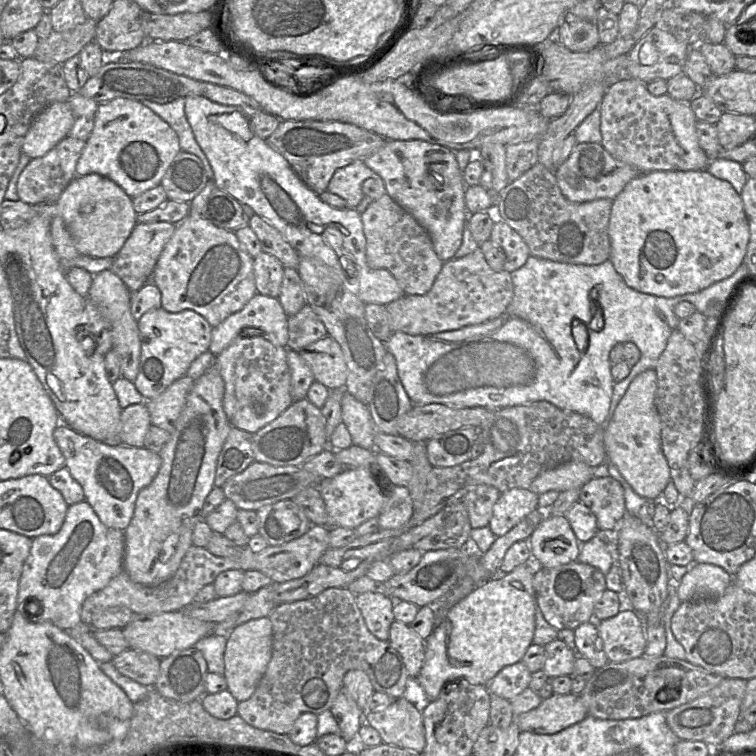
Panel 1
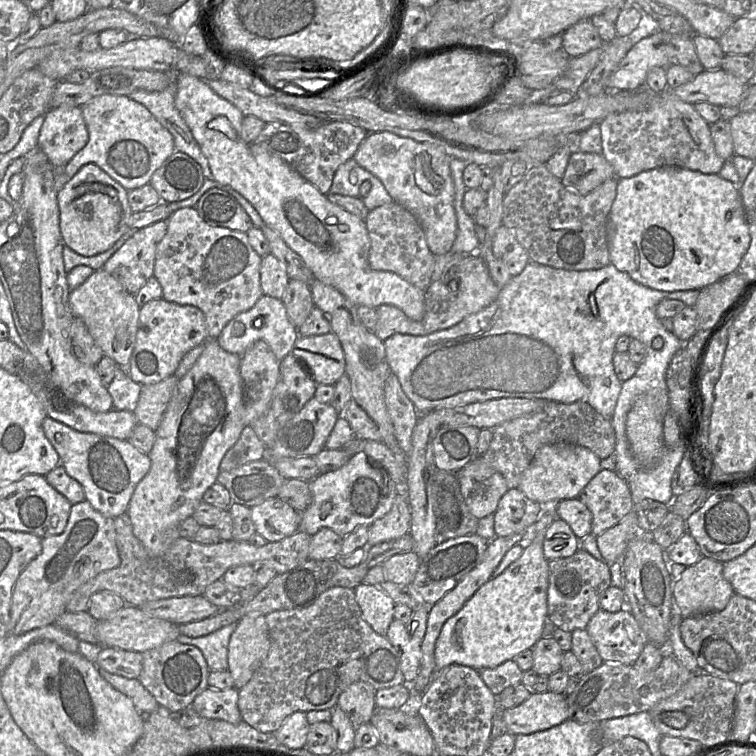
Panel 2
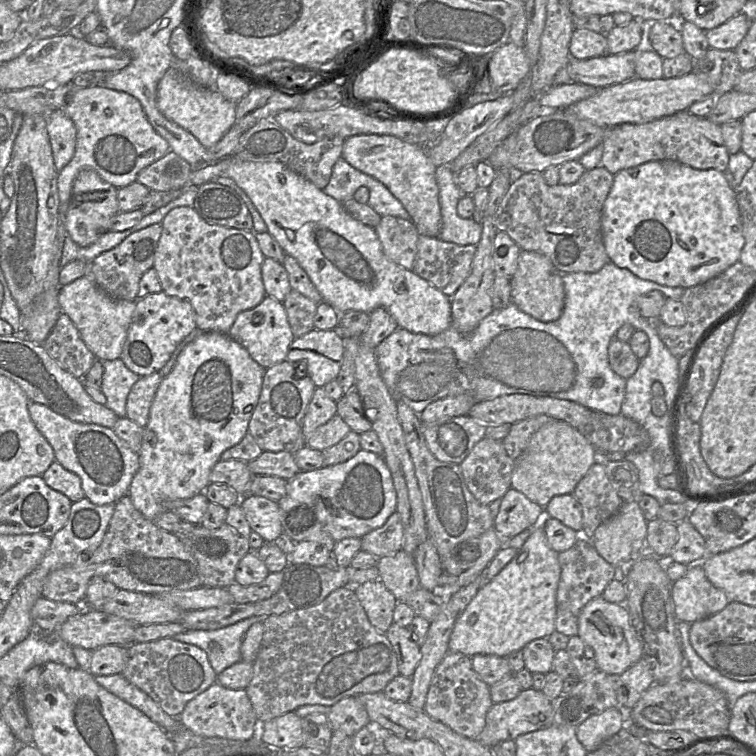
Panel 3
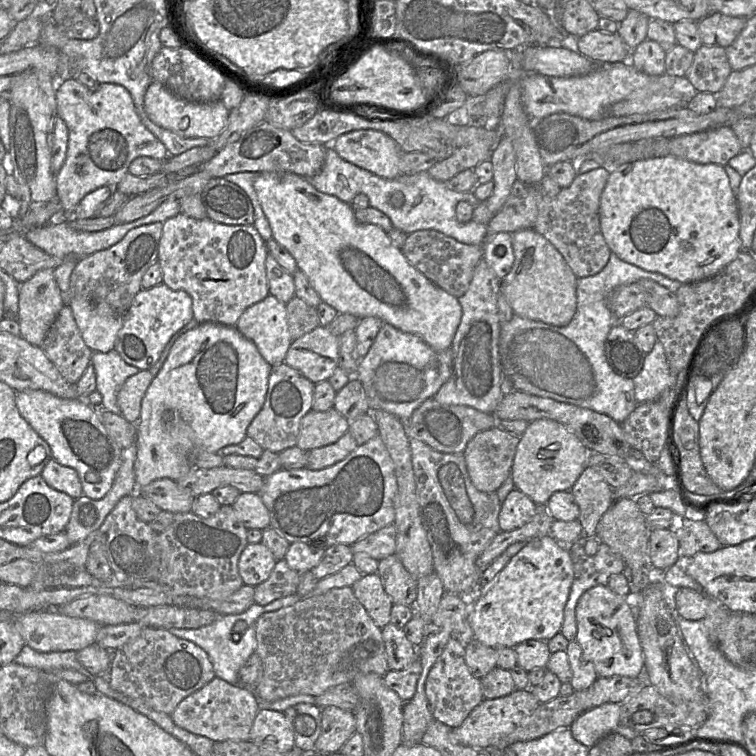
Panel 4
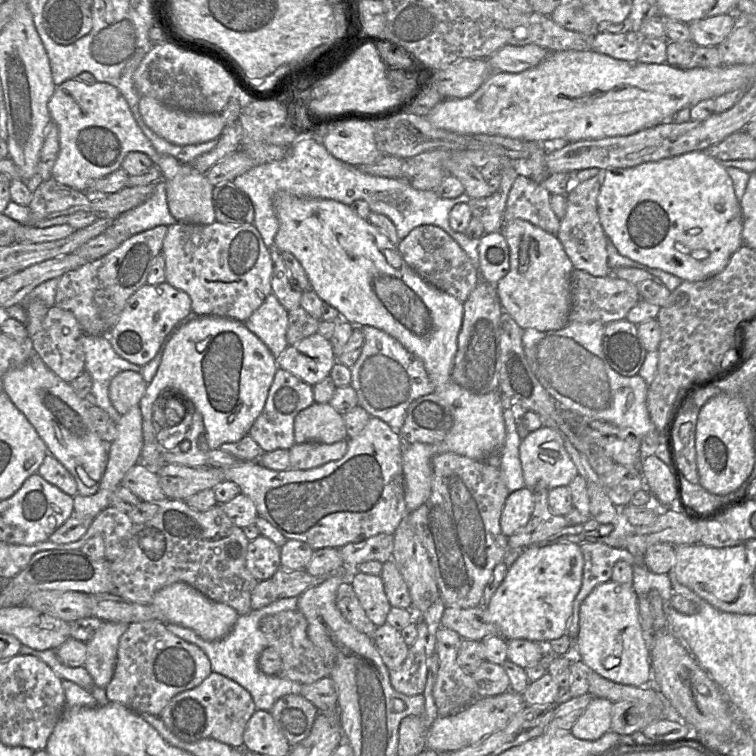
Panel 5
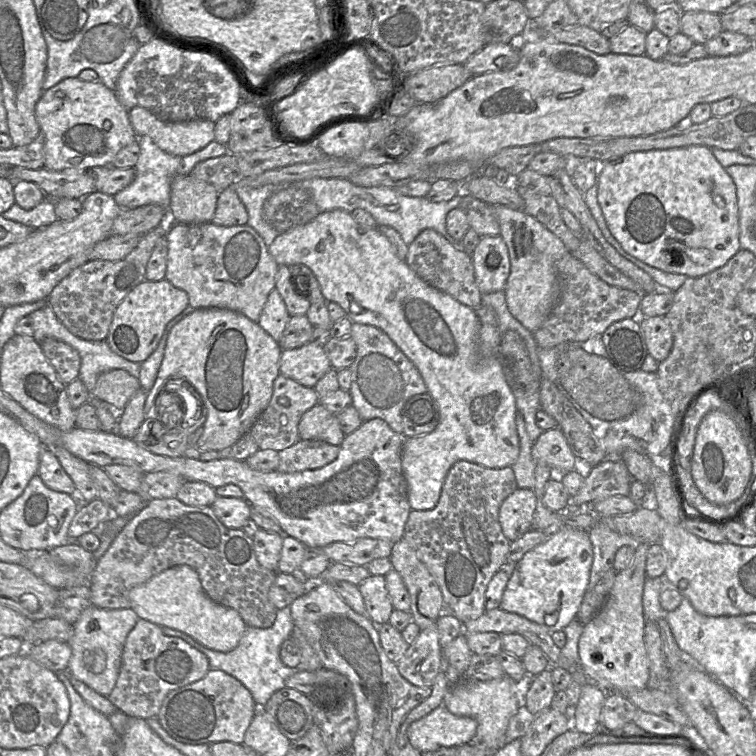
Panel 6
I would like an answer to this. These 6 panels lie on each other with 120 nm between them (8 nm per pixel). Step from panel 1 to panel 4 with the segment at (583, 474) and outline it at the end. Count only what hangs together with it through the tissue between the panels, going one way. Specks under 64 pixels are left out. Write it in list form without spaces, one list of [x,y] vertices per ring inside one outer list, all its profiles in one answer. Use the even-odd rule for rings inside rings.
[[[538,419],[528,424],[516,449],[511,476],[514,486],[535,504],[545,505],[557,491],[570,491],[587,466],[589,451],[564,425],[551,419]]]

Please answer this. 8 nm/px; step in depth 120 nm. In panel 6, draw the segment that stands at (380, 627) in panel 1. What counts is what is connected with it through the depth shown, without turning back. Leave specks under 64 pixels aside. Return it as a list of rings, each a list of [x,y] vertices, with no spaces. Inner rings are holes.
[[[370,575],[358,588],[364,600],[366,615],[375,625],[386,624],[394,607],[386,587],[385,576]]]

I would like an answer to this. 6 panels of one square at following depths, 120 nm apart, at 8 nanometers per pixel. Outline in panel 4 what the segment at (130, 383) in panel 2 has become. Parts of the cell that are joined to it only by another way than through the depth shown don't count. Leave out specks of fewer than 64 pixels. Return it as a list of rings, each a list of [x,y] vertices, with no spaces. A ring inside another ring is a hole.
[[[116,349],[107,353],[93,352],[91,365],[96,373],[96,391],[102,396],[101,408],[120,415],[118,392],[124,382],[140,370],[127,364]]]

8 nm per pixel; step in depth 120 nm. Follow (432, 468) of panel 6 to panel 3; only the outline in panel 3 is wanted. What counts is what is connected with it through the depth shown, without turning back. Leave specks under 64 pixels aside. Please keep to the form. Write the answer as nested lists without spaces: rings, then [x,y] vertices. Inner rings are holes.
[[[224,157],[217,161],[217,165],[220,166],[220,176],[227,176],[233,179],[237,186],[240,187],[251,199],[255,208],[264,220],[267,226],[268,233],[279,243],[285,254],[290,255],[297,260],[297,262],[304,269],[312,283],[319,291],[323,301],[330,304],[339,313],[345,313],[348,311],[362,311],[370,313],[377,308],[383,308],[395,319],[399,328],[403,328],[414,333],[421,333],[426,335],[440,334],[452,325],[450,297],[435,288],[428,281],[418,276],[414,271],[407,270],[390,260],[383,252],[381,242],[375,232],[375,229],[364,225],[360,221],[353,218],[345,210],[342,203],[338,202],[333,197],[325,194],[311,181],[302,177],[301,175],[280,162],[238,161],[230,157]]]

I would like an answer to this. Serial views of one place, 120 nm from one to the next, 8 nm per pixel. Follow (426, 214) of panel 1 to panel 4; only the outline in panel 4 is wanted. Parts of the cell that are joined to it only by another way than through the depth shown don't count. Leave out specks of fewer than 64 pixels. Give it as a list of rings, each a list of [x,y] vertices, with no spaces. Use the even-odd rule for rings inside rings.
[[[370,129],[354,130],[340,135],[330,145],[345,161],[348,161],[362,169],[365,169],[379,177],[386,179],[394,179],[401,175],[399,170],[399,161],[402,156],[402,153],[406,152],[402,152],[399,145],[391,137],[389,137],[383,132]]]

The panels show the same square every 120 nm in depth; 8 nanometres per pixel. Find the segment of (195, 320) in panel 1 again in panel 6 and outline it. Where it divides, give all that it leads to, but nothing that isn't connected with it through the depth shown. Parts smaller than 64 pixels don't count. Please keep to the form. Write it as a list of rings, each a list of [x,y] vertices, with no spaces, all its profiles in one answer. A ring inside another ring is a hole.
[[[144,280],[127,294],[115,310],[106,341],[116,354],[141,364],[156,349],[167,324],[187,306],[188,294],[168,280]]]

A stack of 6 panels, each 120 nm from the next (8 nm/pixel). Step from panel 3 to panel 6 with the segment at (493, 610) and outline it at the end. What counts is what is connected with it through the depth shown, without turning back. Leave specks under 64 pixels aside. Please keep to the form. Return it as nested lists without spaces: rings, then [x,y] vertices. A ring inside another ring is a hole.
[[[571,527],[551,530],[545,542],[528,551],[516,563],[499,607],[546,627],[550,633],[563,630],[576,619],[588,588],[592,562],[589,531]]]

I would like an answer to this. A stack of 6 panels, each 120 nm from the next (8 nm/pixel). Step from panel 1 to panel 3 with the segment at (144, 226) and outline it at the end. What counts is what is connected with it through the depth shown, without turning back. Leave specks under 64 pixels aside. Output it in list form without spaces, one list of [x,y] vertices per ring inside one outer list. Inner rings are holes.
[[[162,223],[151,224],[126,237],[114,248],[86,263],[84,276],[113,298],[136,301],[142,275],[154,264],[155,251],[162,232]]]

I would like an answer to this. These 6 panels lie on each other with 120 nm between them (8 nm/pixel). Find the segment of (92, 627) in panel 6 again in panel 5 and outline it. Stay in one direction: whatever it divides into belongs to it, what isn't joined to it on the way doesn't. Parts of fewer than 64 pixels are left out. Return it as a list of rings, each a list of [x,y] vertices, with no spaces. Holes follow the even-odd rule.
[[[103,621],[93,637],[86,642],[87,656],[83,667],[94,685],[105,689],[113,677],[120,637],[128,624]]]

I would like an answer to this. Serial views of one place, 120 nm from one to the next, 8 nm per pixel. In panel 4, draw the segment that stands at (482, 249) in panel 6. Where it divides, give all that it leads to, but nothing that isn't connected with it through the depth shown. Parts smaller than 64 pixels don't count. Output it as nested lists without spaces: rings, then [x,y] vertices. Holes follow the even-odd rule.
[[[498,232],[483,243],[482,258],[487,262],[499,280],[502,280],[511,270],[514,262],[512,234]]]

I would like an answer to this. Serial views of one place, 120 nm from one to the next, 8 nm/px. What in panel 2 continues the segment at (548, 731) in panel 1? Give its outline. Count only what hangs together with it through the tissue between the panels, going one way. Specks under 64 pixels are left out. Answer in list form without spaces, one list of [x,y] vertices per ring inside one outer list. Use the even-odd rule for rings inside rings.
[[[532,692],[520,705],[501,709],[508,733],[529,735],[555,727],[569,719],[566,695]]]

